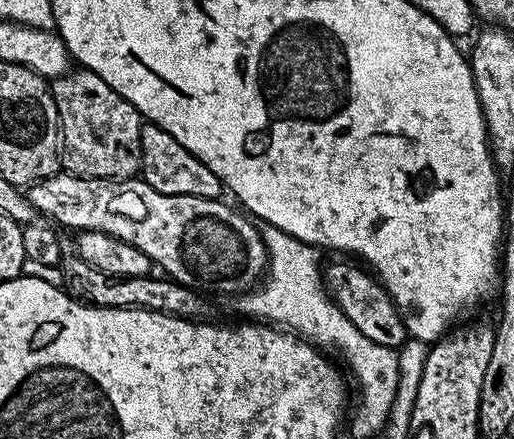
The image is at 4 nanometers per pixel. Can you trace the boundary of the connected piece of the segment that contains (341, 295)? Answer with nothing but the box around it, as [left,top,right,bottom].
[326,264,409,350]

